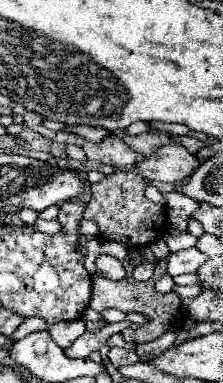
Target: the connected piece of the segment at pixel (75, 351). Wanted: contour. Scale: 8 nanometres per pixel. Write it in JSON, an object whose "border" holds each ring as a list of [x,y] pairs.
{"border":[[[100,328],[96,332],[84,332],[82,336],[78,336],[74,340],[72,346],[64,348],[64,352],[70,358],[88,358],[92,352],[100,350],[106,344],[108,336],[110,336],[110,330],[108,328]]]}

